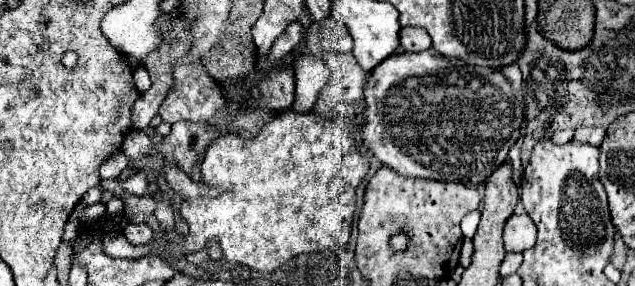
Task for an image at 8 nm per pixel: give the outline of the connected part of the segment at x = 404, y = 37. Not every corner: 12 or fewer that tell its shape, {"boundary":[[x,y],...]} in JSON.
{"boundary":[[418,27],[400,29],[400,47],[420,53],[432,47],[430,35]]}

